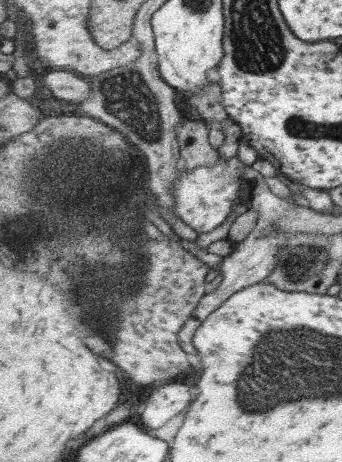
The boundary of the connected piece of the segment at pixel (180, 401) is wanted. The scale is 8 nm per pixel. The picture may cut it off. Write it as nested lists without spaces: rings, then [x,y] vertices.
[[[174,382],[158,387],[143,400],[141,421],[148,429],[160,429],[170,419],[180,415],[196,398],[194,386]]]

